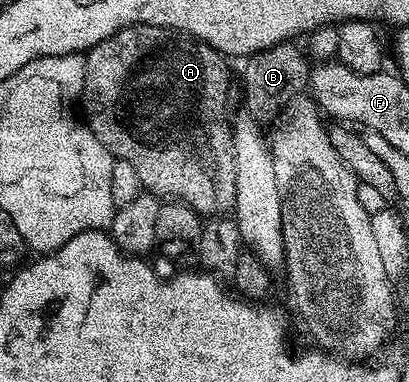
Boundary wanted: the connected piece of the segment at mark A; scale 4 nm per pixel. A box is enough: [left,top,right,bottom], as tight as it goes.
[80,26,237,216]

